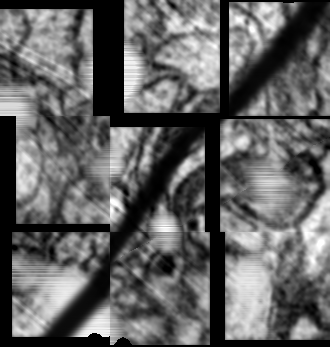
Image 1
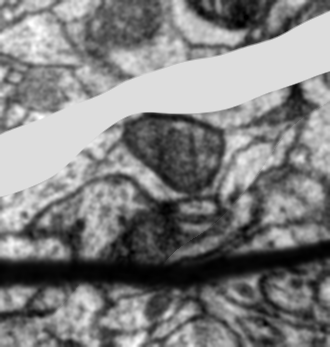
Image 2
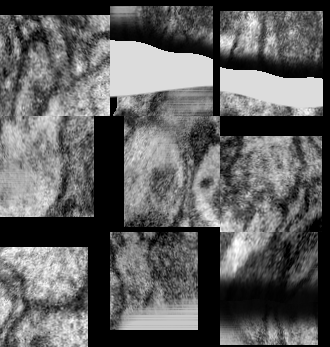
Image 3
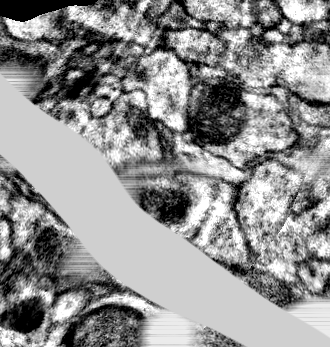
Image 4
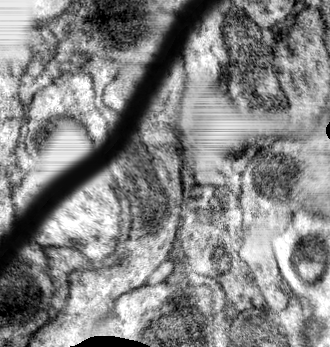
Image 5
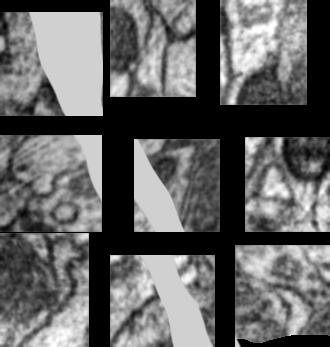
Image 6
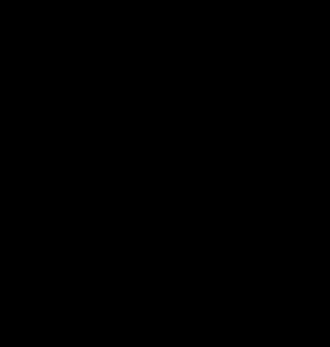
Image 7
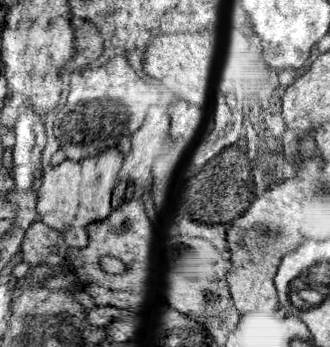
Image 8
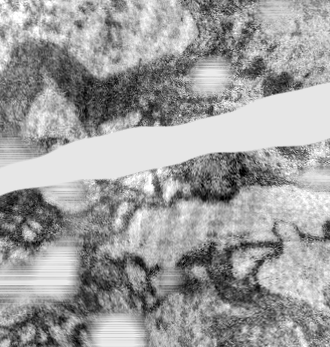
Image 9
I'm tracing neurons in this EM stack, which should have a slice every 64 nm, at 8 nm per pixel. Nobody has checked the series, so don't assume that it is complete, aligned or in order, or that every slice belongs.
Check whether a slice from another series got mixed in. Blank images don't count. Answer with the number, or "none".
9

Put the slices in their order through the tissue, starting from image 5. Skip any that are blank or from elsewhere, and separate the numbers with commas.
5, 6, 4, 8, 3, 2, 1

